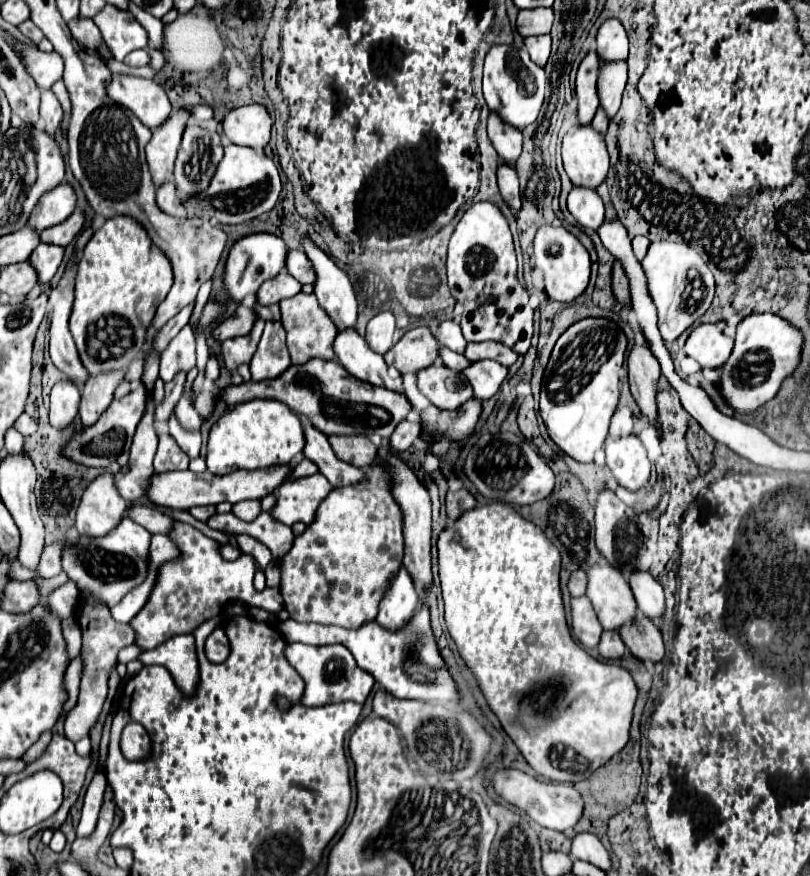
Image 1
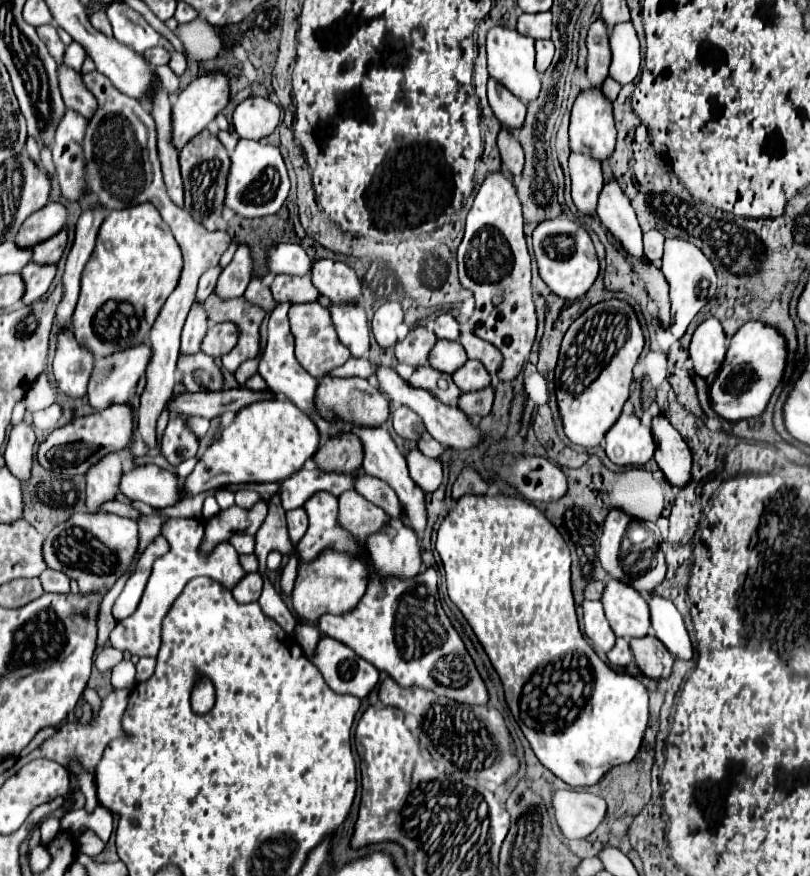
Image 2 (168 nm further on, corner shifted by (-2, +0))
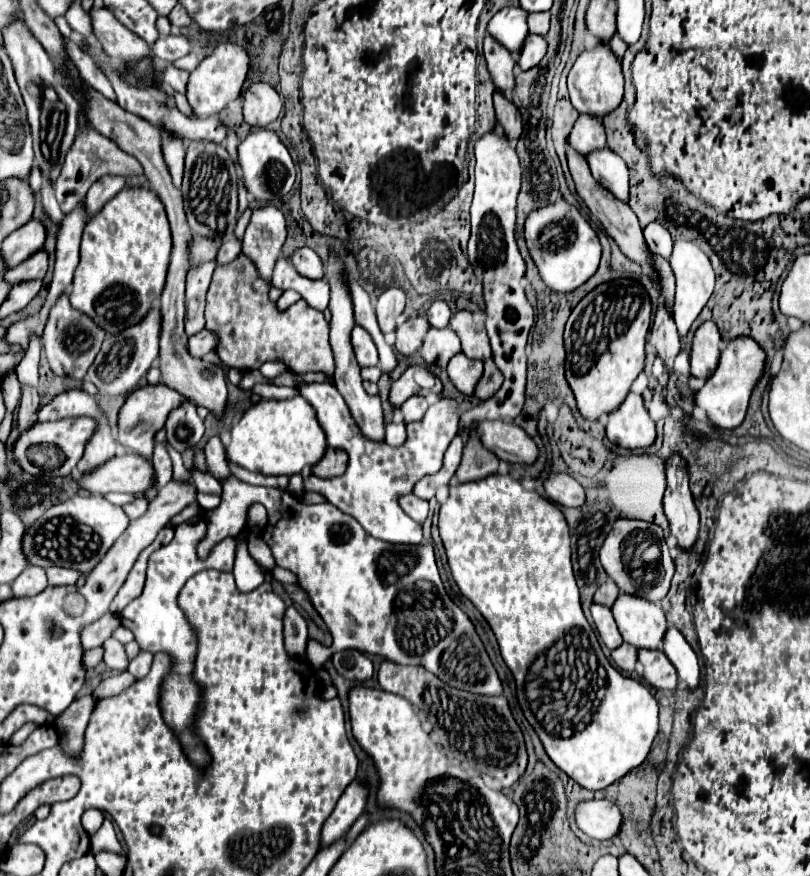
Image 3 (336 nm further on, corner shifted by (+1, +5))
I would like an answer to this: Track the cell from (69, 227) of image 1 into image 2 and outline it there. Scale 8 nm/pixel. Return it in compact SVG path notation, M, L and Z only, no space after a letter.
M61 229L57 235L49 237L47 241L41 241L33 247L33 261L43 263L57 263L63 255L63 249L67 245L67 229Z

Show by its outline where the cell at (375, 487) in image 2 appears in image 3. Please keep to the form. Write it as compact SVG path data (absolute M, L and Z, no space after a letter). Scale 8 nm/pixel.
M414 494L402 496L402 498L400 498L400 506L404 508L404 512L406 512L412 520L416 520L416 522L420 522L420 524L428 518L428 510L430 510L428 502L416 498Z

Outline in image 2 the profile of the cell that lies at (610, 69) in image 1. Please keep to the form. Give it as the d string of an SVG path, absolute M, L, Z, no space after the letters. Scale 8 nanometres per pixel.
M617 25L609 33L609 45L611 45L611 67L609 75L621 85L629 85L637 73L639 73L639 39L631 25Z

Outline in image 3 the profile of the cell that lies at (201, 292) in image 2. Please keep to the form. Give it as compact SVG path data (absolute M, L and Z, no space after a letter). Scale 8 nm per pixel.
M232 238L232 240L224 242L218 250L218 264L232 262L240 252L242 252L242 240L240 238Z

